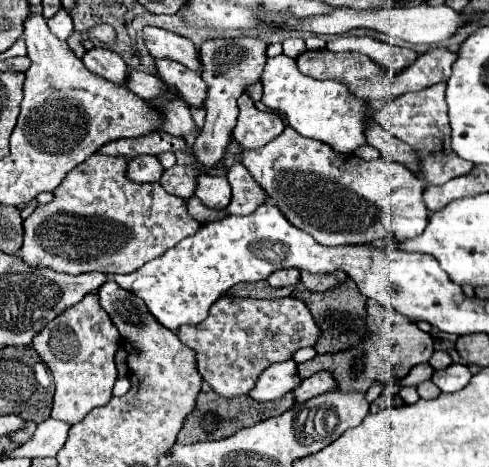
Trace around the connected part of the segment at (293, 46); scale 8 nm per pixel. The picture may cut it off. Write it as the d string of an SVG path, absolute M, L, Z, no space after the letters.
M300 38L285 39L282 43L282 49L286 56L296 59L302 52L306 51L305 41Z

